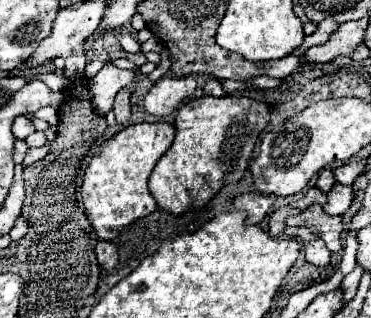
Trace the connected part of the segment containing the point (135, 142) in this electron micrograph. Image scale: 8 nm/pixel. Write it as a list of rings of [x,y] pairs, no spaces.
[[[142,122],[142,124],[126,126],[124,130],[120,130],[118,134],[114,134],[104,144],[102,152],[90,160],[90,164],[86,168],[86,174],[84,174],[84,182],[82,182],[82,202],[84,202],[86,216],[92,222],[92,226],[94,226],[94,230],[96,230],[96,234],[98,234],[100,240],[112,240],[112,238],[116,238],[118,232],[124,226],[132,224],[134,220],[138,220],[142,216],[152,214],[158,208],[156,200],[148,192],[148,178],[150,178],[152,168],[168,152],[168,148],[172,146],[172,142],[174,142],[174,126],[160,124],[160,122],[154,122],[154,124]]]

